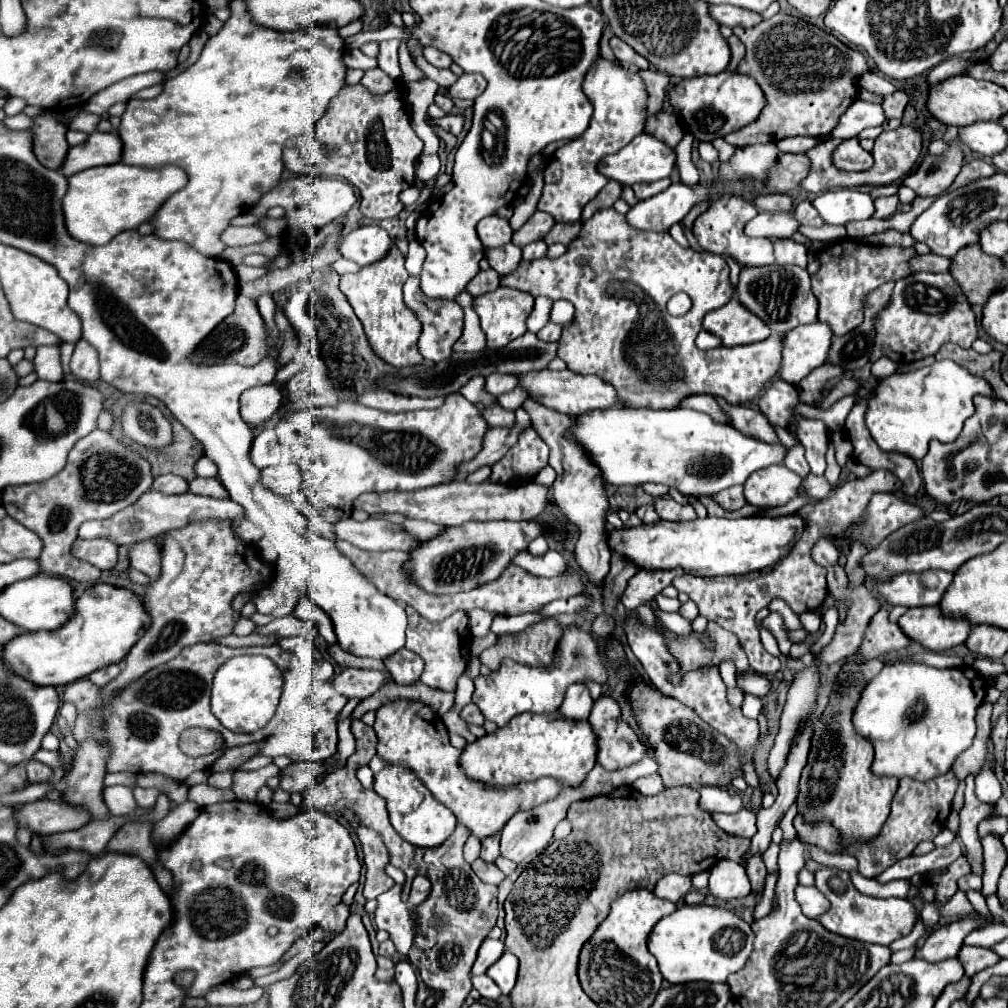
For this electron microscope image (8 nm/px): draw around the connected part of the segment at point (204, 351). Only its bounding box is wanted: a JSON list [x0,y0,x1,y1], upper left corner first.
[193,295,271,365]

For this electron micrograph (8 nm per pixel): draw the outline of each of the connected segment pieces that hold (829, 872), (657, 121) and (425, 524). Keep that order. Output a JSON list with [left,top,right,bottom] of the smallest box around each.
[[815,867,919,945],[645,113,683,147],[403,519,447,541]]

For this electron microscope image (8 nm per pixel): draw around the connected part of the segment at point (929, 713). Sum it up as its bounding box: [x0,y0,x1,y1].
[853,663,987,781]

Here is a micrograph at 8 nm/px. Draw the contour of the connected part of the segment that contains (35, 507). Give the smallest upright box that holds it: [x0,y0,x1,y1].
[1,429,153,583]

